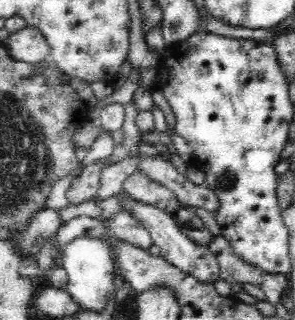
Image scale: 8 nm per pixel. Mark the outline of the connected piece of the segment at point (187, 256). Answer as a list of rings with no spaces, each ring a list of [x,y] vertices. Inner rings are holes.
[[[121,190],[119,196],[123,198],[123,209],[130,212],[147,229],[152,239],[152,244],[161,249],[160,256],[163,256],[167,262],[173,264],[177,269],[185,272],[191,277],[197,278],[201,283],[215,283],[220,280],[220,269],[215,256],[209,251],[208,246],[201,246],[189,239],[177,225],[174,214],[166,213],[159,208],[149,204],[143,204],[143,201],[131,199],[125,191]]]

